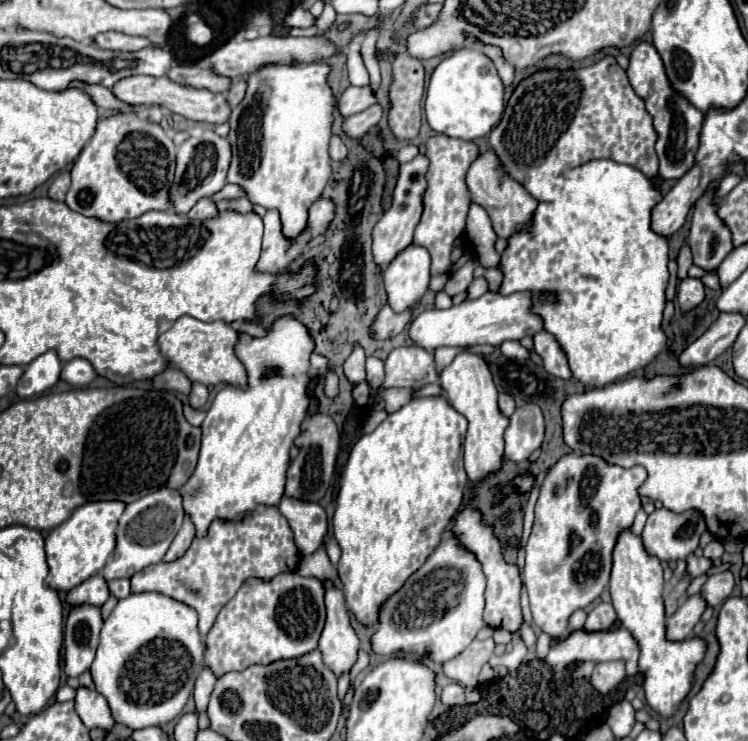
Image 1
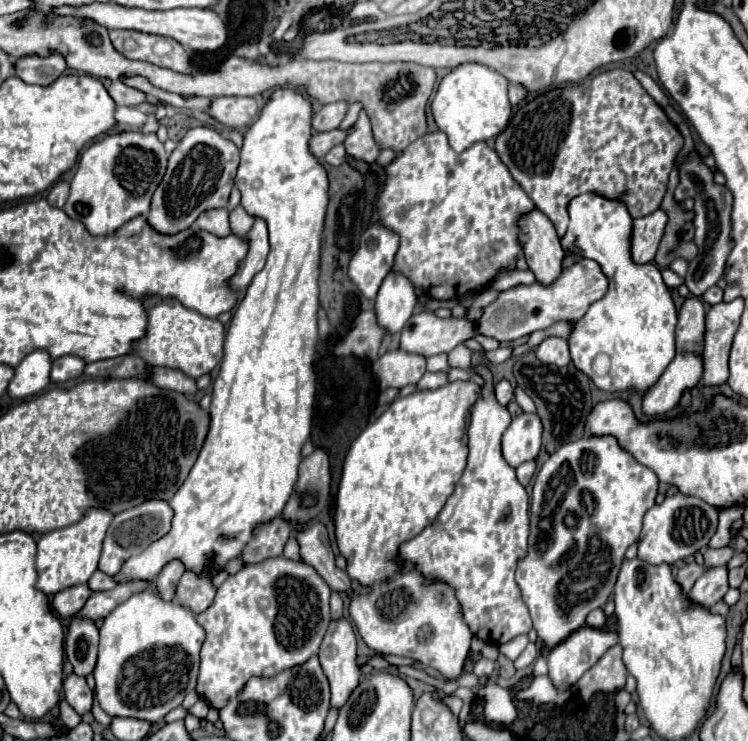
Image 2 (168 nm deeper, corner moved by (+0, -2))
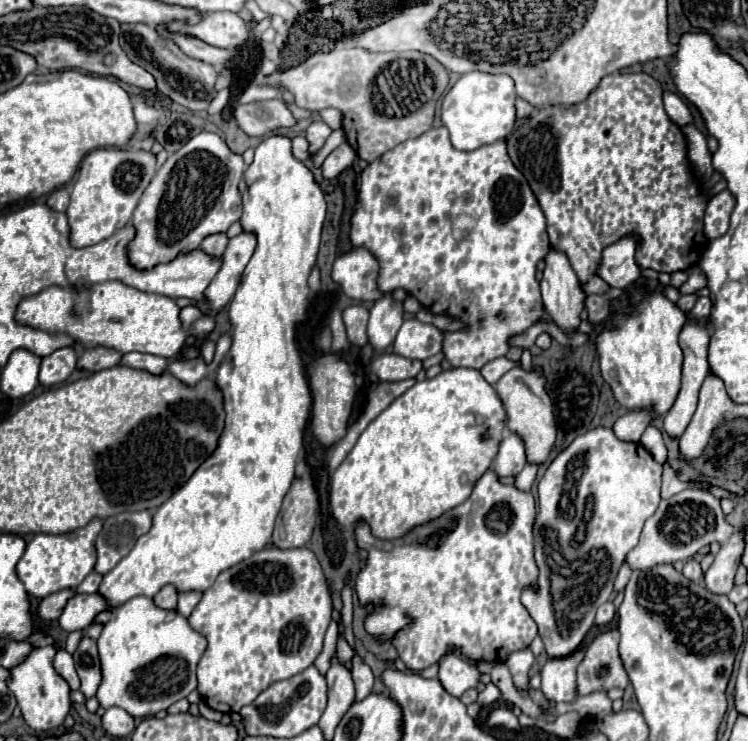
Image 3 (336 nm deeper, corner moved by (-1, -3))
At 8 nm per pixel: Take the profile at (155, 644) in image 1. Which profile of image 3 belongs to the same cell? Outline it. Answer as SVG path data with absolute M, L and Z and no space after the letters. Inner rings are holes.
M136 596L116 608L114 618L98 638L102 684L98 700L102 708L124 708L134 718L154 716L196 688L196 664L206 648L200 636L176 610L162 610L150 598Z

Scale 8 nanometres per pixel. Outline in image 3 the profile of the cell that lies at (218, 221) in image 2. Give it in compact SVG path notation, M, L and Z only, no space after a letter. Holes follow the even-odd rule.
M212 234L202 242L202 252L206 252L212 258L220 258L224 254L224 248L228 246L228 236L226 234Z

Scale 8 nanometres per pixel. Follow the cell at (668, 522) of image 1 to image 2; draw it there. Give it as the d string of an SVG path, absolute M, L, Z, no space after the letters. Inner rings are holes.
M681 493L667 497L661 505L655 505L645 513L637 557L653 565L673 565L677 561L683 561L685 557L691 557L701 547L709 545L717 529L717 515L719 511L715 507L707 505L697 497L687 497Z

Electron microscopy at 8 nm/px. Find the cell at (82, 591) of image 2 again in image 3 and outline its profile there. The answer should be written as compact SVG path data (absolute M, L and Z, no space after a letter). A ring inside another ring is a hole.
M60 590L60 592L54 592L46 598L42 598L42 602L38 604L36 608L36 614L40 620L44 622L52 622L52 620L58 620L60 618L60 612L64 610L64 604L68 602L68 598L72 598L74 592L72 590Z

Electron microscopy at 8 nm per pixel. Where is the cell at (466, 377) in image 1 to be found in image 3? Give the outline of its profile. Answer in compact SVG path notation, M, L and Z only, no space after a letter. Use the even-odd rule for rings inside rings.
M488 470L476 482L466 502L428 524L412 528L402 538L380 540L372 536L366 522L356 522L352 532L356 546L368 554L354 580L358 602L360 606L382 606L392 614L398 612L410 618L410 624L390 640L406 668L424 670L436 664L448 648L460 650L464 660L504 662L512 652L530 646L538 634L538 626L524 608L520 596L526 588L536 588L538 566L534 562L534 518L534 496L530 492L520 492L516 486L498 482L496 474Z

